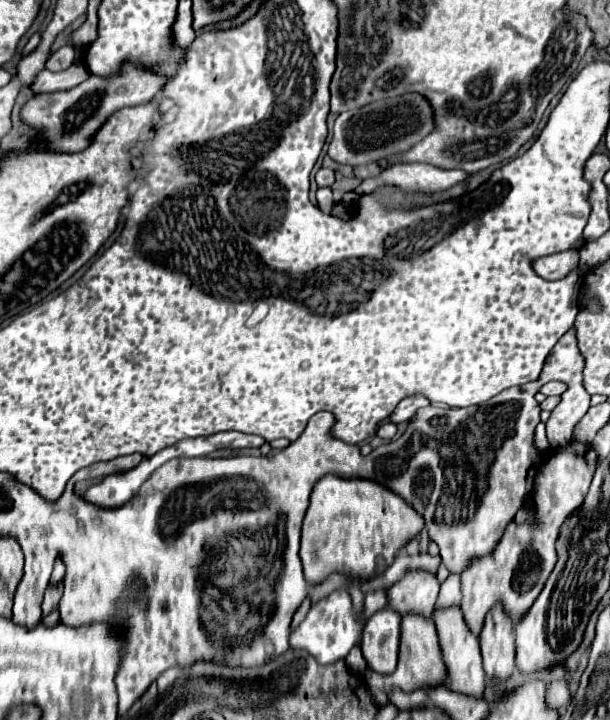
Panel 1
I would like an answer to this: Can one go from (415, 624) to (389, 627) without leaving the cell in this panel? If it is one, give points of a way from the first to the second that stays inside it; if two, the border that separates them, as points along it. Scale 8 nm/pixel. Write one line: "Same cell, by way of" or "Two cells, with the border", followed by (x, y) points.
Two cells, with the border (369, 668), (382, 676), (394, 674), (394, 671), (396, 671), (401, 639), (401, 614)

